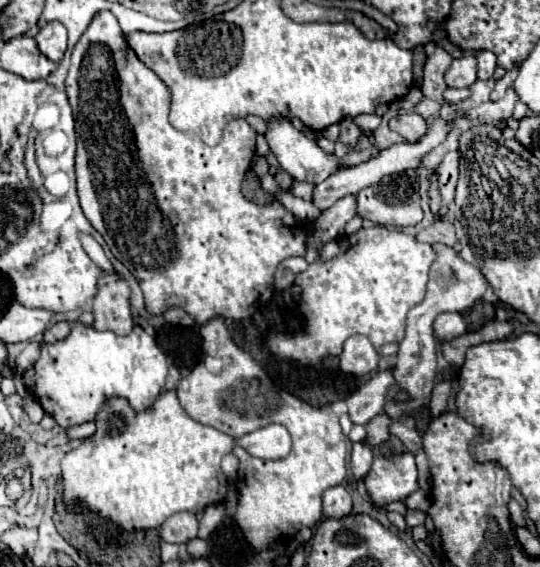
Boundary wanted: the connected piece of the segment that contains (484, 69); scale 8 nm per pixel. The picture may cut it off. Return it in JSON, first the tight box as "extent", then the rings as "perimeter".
{"extent":[478,52,496,80],"perimeter":[[[478,52],[478,80],[490,80],[496,68],[496,56],[492,52]]]}

